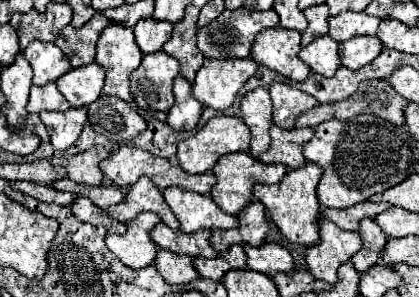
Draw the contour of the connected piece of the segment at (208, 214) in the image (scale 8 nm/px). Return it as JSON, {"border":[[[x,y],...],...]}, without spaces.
{"border":[[[170,187],[164,191],[164,199],[180,221],[180,229],[194,233],[198,229],[236,229],[238,219],[222,211],[210,195],[198,195],[192,191],[182,191]]]}

